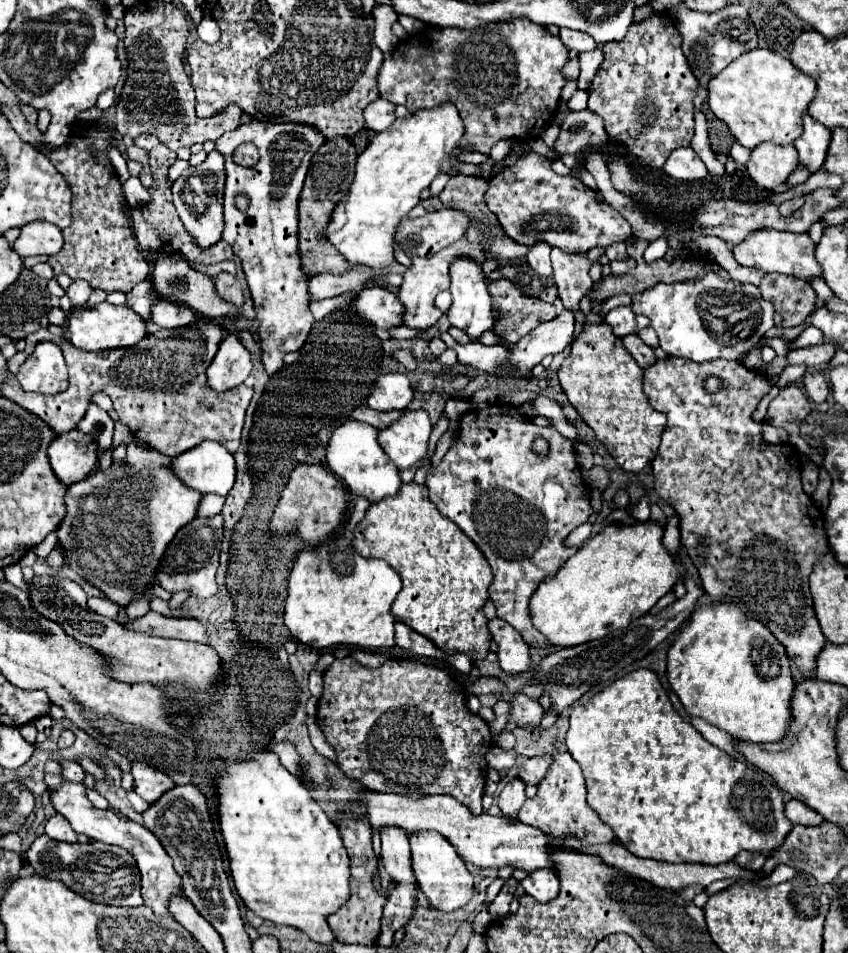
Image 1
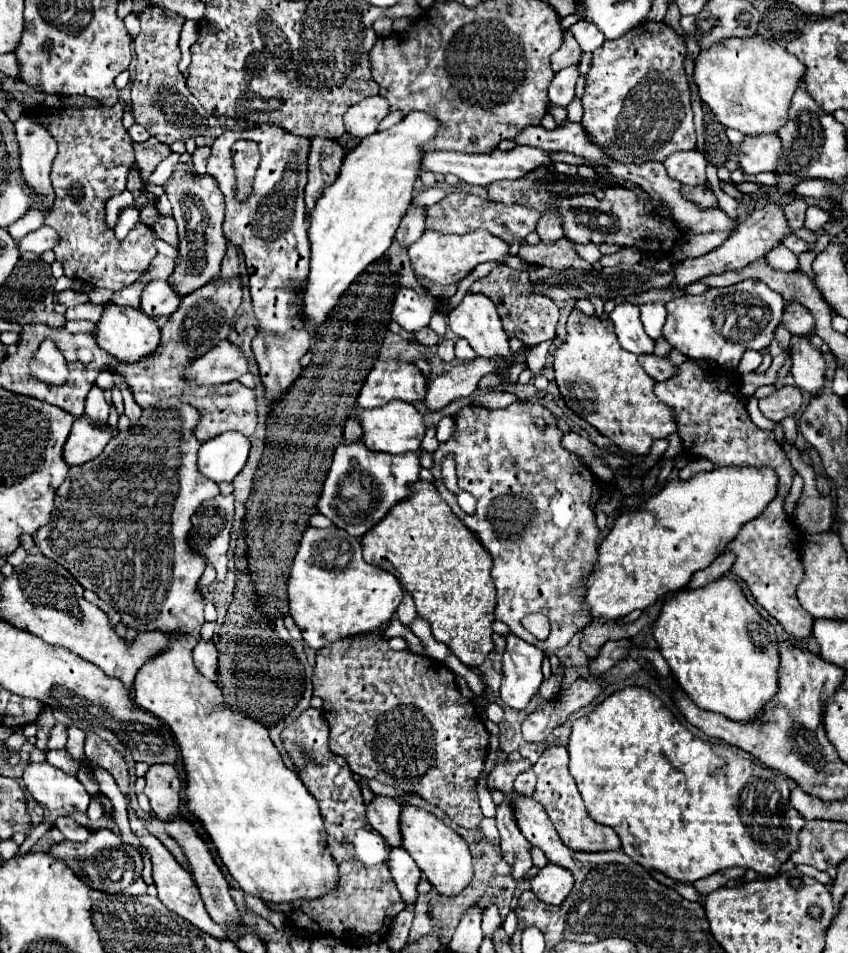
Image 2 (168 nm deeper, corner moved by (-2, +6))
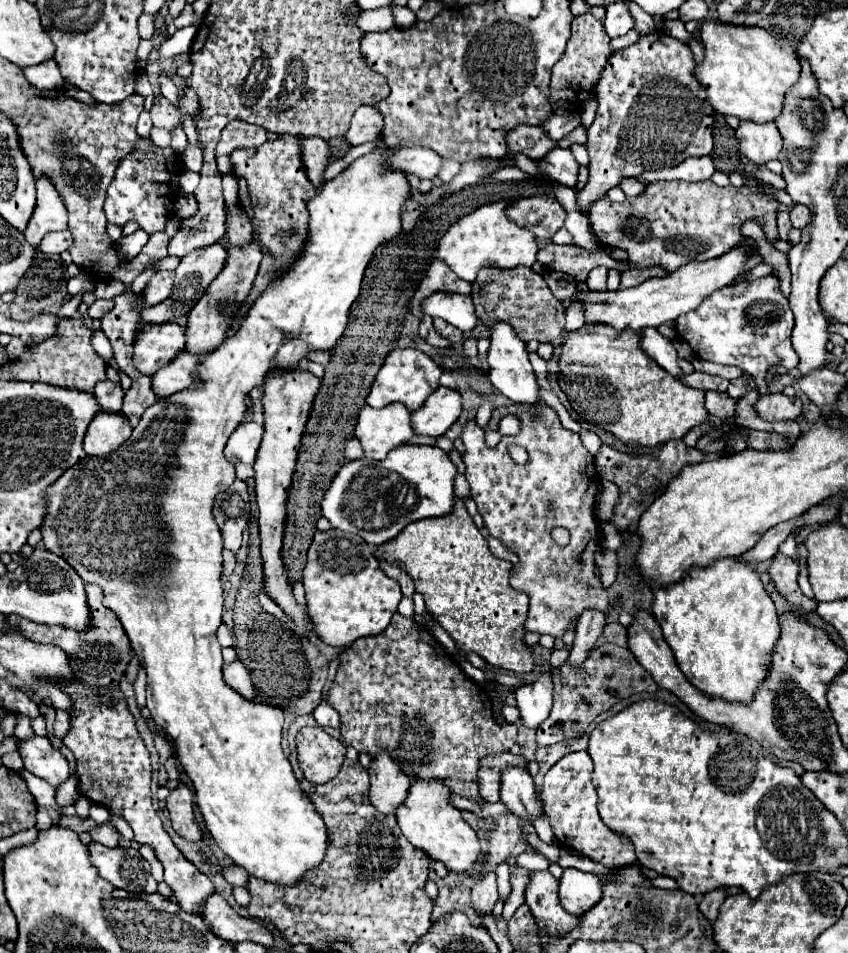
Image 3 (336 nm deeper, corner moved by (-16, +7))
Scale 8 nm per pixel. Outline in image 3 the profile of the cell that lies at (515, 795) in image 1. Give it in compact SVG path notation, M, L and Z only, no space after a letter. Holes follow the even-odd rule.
M530 871L526 905L538 921L538 927L546 927L550 933L568 933L576 925L576 917L562 909L556 889L558 881L550 871Z

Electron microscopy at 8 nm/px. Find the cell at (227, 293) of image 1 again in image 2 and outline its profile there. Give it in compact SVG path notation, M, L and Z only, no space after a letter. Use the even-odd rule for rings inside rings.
M228 242L226 254L222 258L222 272L220 272L220 276L224 280L230 280L230 278L238 276L238 248L232 242Z

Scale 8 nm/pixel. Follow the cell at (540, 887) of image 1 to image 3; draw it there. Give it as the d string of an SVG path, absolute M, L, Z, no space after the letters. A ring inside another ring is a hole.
M572 867L564 869L560 887L558 887L558 897L560 897L562 907L568 913L580 915L588 907L592 907L596 901L600 901L602 881L592 873L584 873Z

